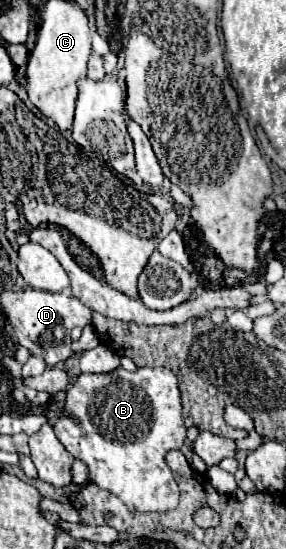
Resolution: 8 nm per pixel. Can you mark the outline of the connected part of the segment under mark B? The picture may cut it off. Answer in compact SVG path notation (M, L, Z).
M117 368L109 374L81 374L67 390L67 402L65 402L65 416L59 418L59 422L53 426L55 428L55 434L57 438L61 440L61 444L79 460L83 460L87 466L89 466L89 480L99 484L101 488L109 490L111 494L115 494L117 498L121 498L125 502L125 506L131 510L131 512L169 512L173 508L177 508L179 504L179 488L177 488L177 482L171 474L171 470L165 466L165 454L169 450L175 450L175 448L181 448L183 442L185 442L185 424L183 424L183 418L181 418L181 394L179 394L179 384L177 384L177 378L171 370L167 368L139 368L137 372L127 372L123 368Z

